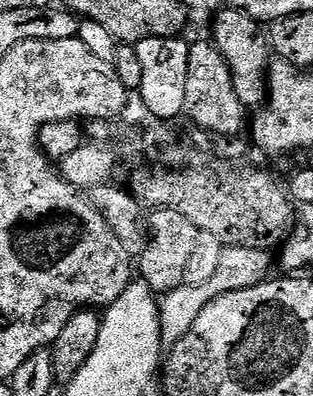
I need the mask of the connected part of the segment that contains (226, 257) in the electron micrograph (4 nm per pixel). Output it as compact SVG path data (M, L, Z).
M224 246L221 254L221 264L217 272L205 284L186 284L173 288L168 294L158 295L159 327L161 328L161 340L164 347L170 348L178 344L193 328L193 324L203 309L211 302L217 300L223 294L237 292L245 288L253 288L258 282L268 281L271 270L272 255L266 250L257 248L237 248L236 246Z

